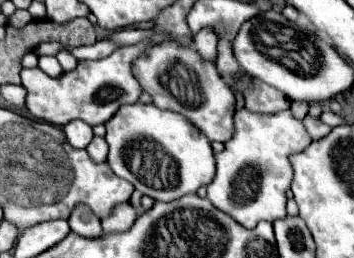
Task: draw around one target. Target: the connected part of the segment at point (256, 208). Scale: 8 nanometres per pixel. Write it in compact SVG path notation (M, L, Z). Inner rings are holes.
M247 109L237 111L233 117L231 139L225 143L225 149L215 155L217 175L213 183L207 185L207 199L245 229L255 229L259 221L273 223L287 217L285 191L293 179L293 169L287 157L299 153L309 143L303 123L295 119L289 109L285 113L265 117L249 113Z

